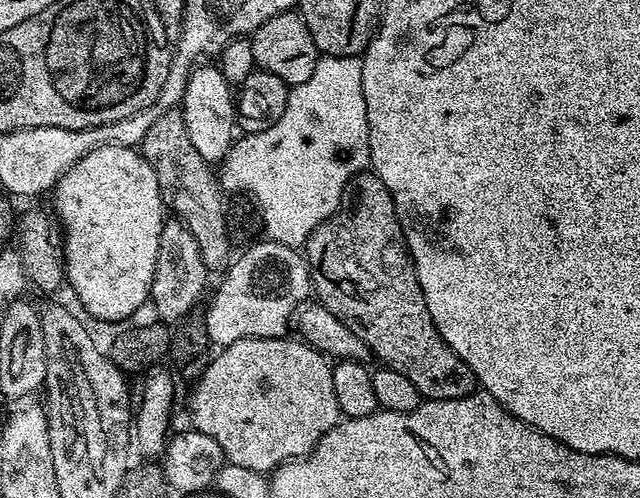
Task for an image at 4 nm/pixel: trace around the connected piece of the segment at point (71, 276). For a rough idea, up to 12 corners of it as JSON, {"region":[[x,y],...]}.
{"region":[[135,147],[50,193],[67,287],[96,320],[146,304],[166,219]]}

